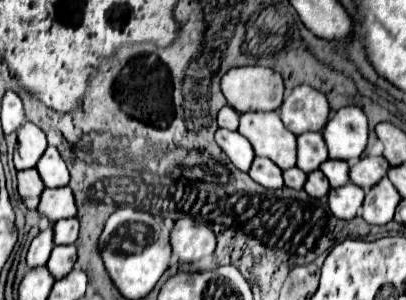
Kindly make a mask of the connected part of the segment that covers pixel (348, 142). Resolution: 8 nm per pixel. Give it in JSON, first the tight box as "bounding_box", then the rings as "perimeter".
{"bounding_box":[321,106,367,162],"perimeter":[[[357,106],[341,108],[327,120],[321,134],[327,144],[329,158],[353,162],[361,156],[367,144],[367,118]]]}

